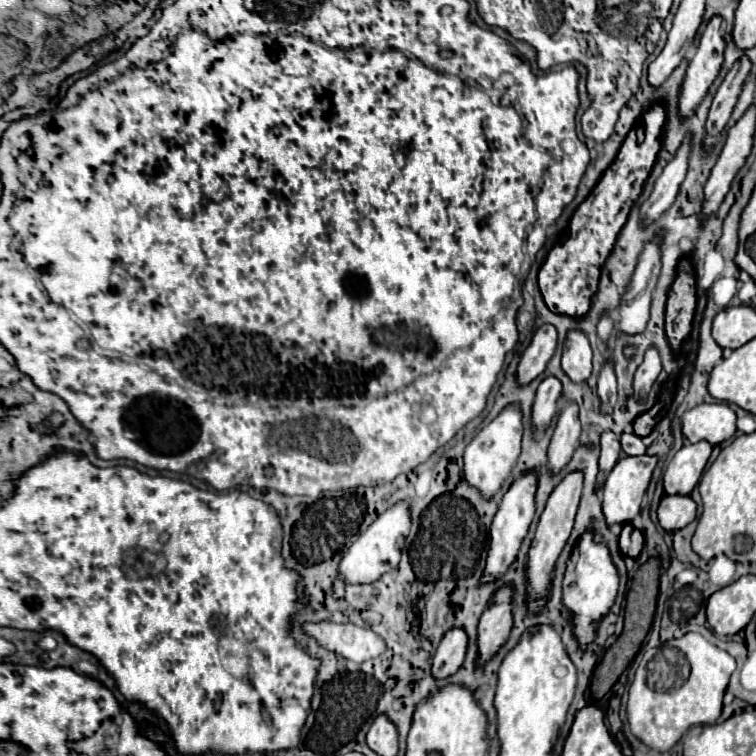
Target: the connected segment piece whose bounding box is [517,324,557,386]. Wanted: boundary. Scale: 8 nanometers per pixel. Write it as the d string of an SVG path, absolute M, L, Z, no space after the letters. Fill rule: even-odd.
M543 324L535 332L531 344L521 354L519 368L517 368L517 382L521 386L531 384L537 376L541 376L545 372L545 366L551 360L551 356L555 352L555 346L557 346L555 328L551 324Z

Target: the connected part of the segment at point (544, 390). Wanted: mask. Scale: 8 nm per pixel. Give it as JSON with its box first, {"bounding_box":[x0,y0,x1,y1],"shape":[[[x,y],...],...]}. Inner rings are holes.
{"bounding_box":[531,376,561,432],"shape":[[[553,376],[545,378],[537,388],[537,398],[533,402],[533,412],[531,412],[531,424],[535,432],[547,430],[551,418],[557,412],[559,398],[561,398],[561,382]]]}

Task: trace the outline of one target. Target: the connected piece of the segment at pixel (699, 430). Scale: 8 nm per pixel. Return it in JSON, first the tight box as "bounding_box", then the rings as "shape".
{"bounding_box":[681,404,735,444],"shape":[[[699,404],[687,410],[681,418],[683,436],[689,442],[707,440],[709,444],[721,444],[735,434],[735,412],[727,404]]]}

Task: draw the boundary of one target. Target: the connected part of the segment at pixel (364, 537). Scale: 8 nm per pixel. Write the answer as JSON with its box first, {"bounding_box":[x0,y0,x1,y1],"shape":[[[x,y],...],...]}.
{"bounding_box":[339,502,409,584],"shape":[[[397,502],[387,512],[377,516],[377,520],[349,546],[347,554],[339,562],[339,580],[343,584],[373,584],[399,564],[403,542],[407,538],[407,512],[409,502]]]}

